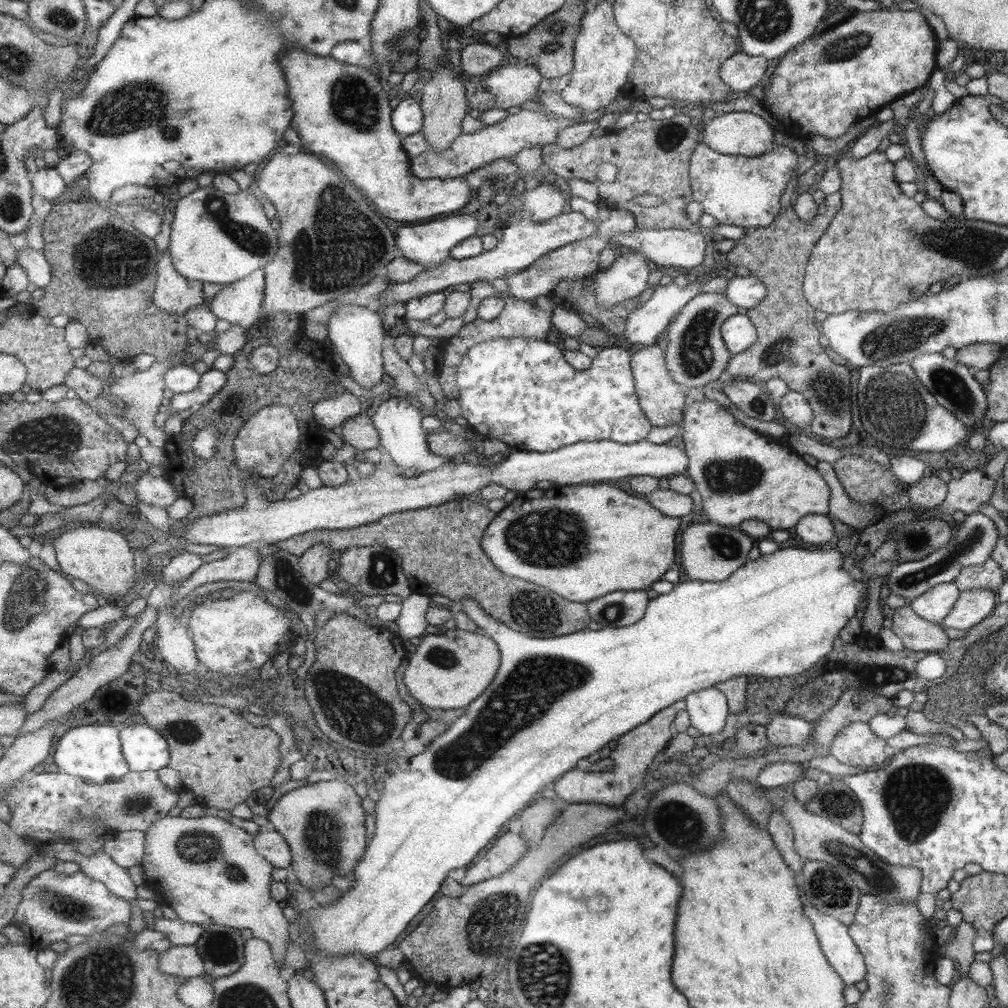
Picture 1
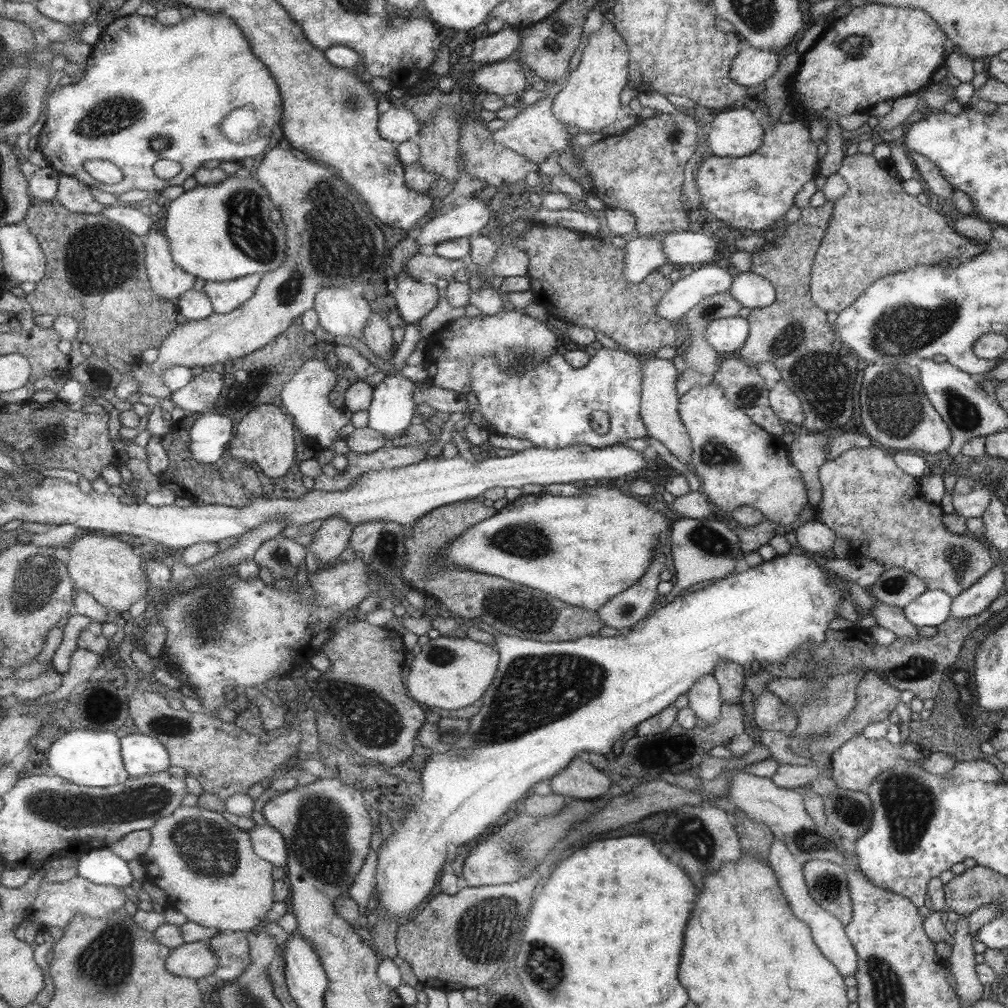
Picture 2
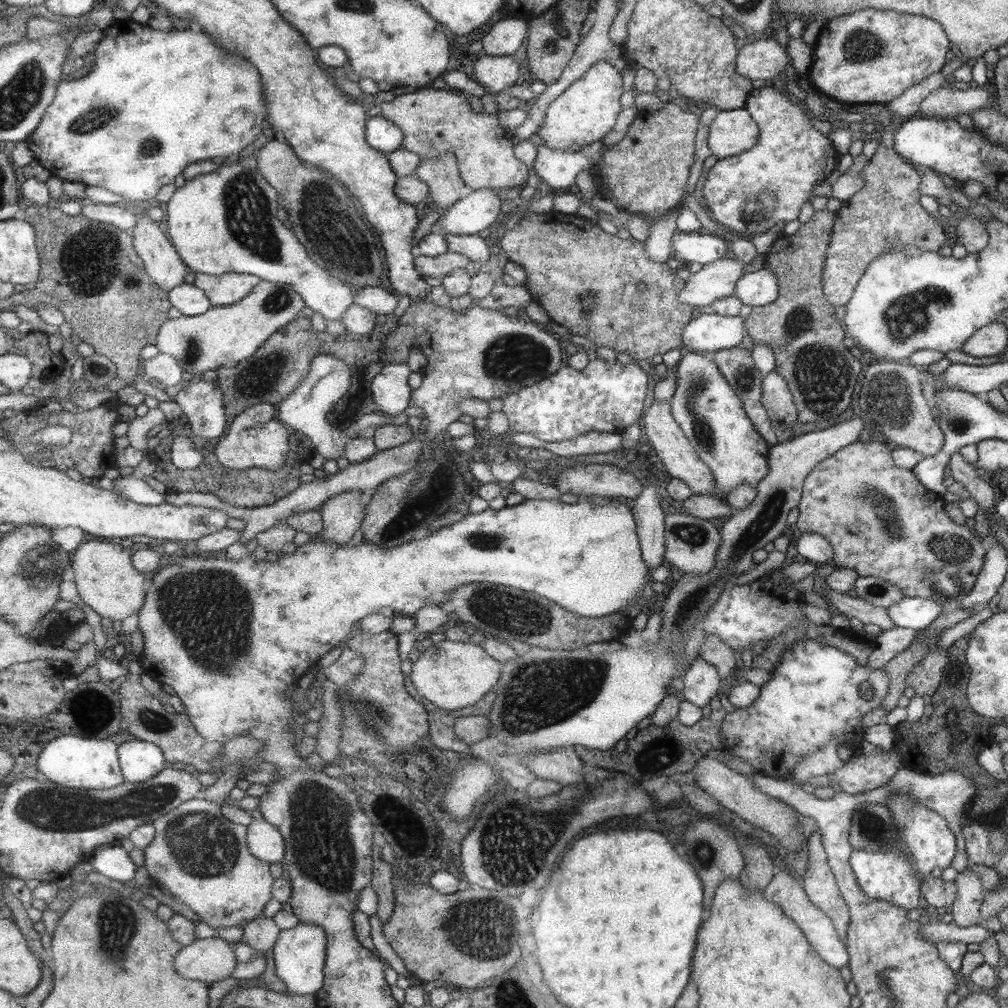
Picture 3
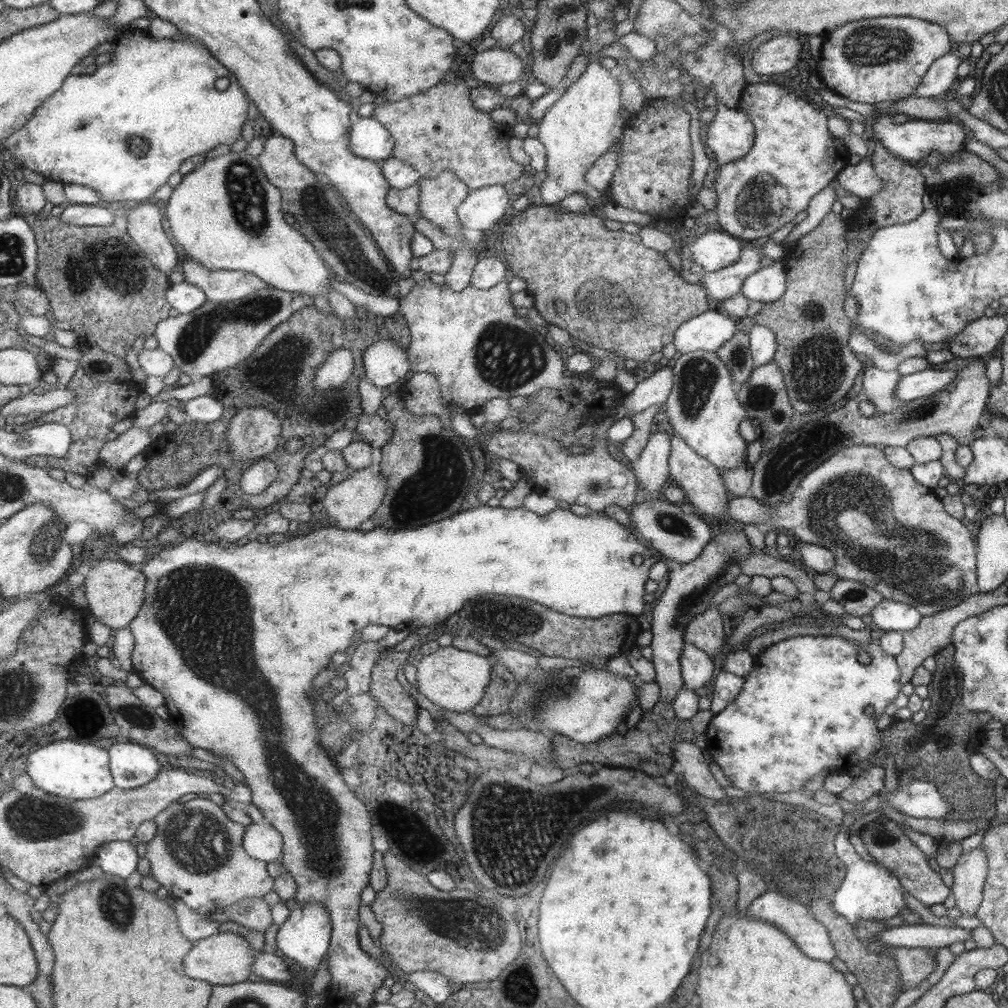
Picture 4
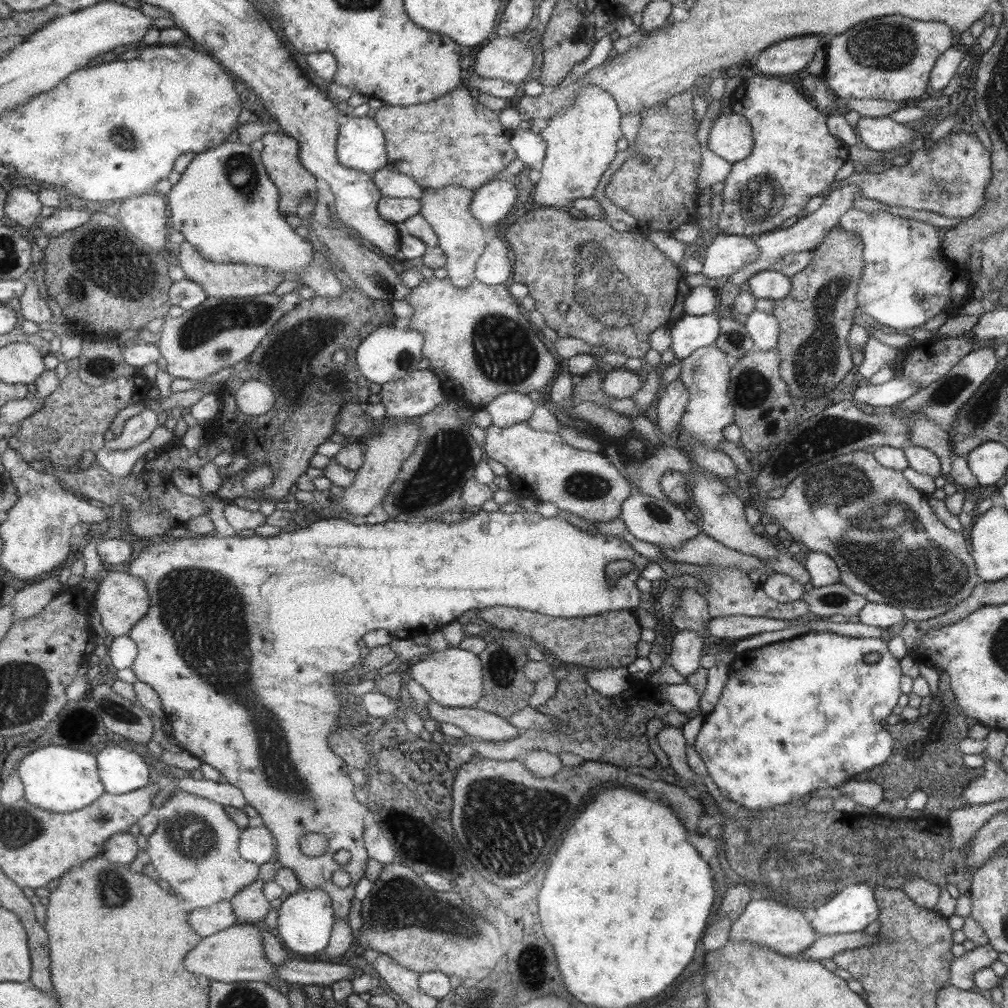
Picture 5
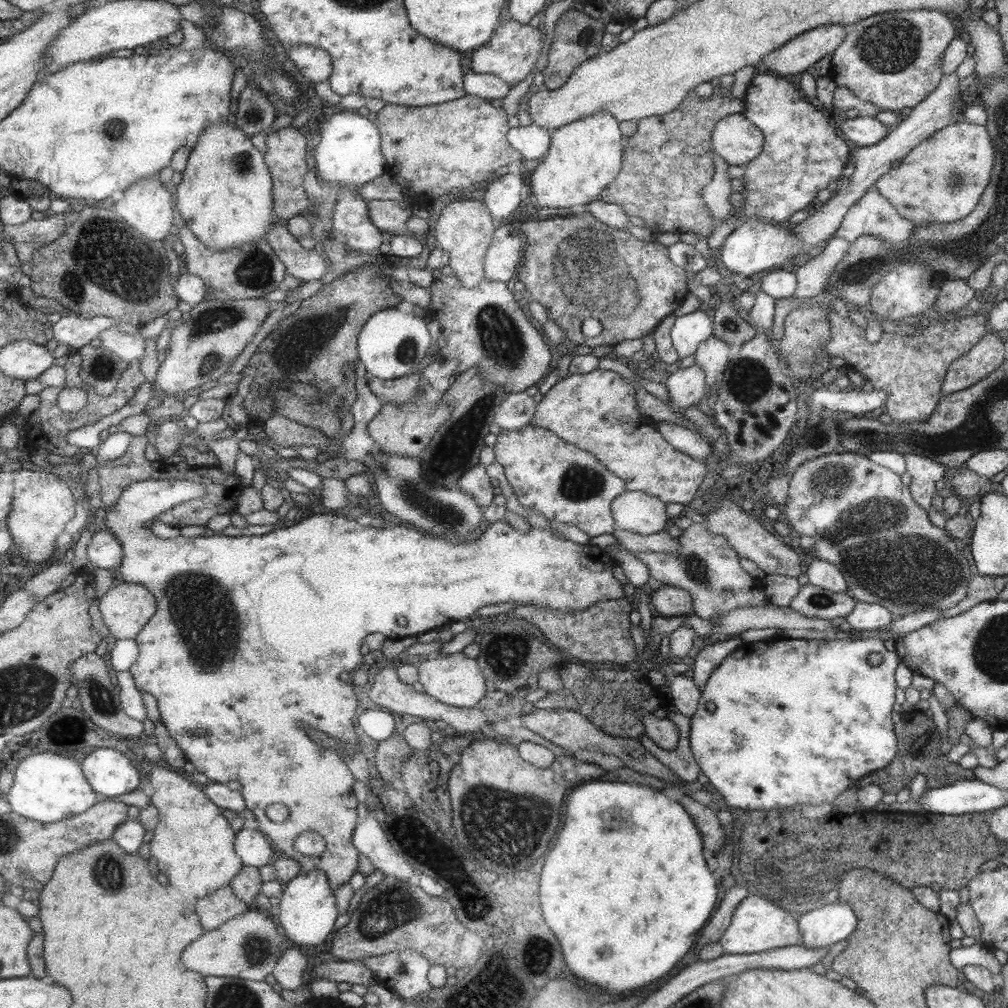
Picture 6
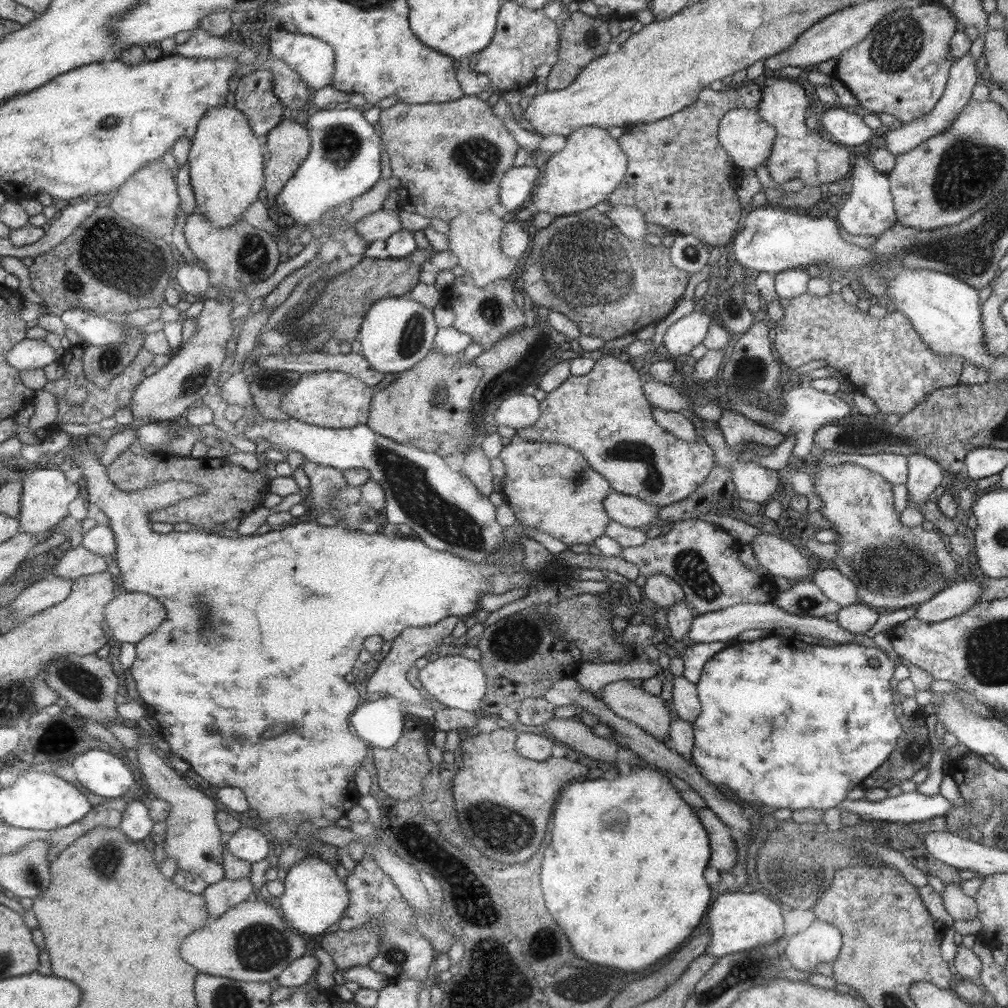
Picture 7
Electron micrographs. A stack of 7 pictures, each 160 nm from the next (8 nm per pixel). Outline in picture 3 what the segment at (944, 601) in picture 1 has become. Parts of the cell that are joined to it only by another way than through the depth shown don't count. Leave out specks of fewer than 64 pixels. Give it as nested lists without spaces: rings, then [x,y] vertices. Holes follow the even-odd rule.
[[[903,597],[886,610],[893,627],[911,628],[914,631],[927,628],[942,611],[939,605],[919,597]]]

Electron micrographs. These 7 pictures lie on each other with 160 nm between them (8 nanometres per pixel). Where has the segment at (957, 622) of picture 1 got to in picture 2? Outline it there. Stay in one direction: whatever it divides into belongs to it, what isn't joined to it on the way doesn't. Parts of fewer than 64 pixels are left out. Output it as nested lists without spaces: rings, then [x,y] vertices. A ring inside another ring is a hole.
[[[992,566],[980,580],[968,590],[952,599],[948,619],[965,620],[985,614],[997,592],[1003,588],[1003,572],[999,566]]]

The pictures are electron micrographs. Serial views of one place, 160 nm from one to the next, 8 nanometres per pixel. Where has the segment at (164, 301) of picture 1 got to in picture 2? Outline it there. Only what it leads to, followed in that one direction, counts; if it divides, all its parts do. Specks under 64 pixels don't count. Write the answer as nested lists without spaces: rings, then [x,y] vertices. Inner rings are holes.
[[[151,229],[145,242],[148,244],[148,275],[152,287],[161,298],[178,304],[180,296],[195,286],[197,277],[183,270],[174,261],[168,236]]]

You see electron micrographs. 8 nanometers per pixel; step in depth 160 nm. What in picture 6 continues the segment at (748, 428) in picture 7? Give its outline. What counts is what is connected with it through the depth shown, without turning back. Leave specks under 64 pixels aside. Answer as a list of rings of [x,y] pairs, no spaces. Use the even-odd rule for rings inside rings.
[[[598,368],[585,374],[567,374],[539,400],[533,418],[529,425],[552,431],[564,439],[566,443],[573,443],[581,450],[595,455],[601,466],[612,471],[617,478],[624,479],[625,491],[641,491],[654,496],[661,502],[676,502],[686,505],[706,483],[710,477],[707,463],[694,459],[691,455],[683,454],[673,447],[661,433],[657,434],[651,426],[650,420],[641,420],[635,391],[615,371],[599,370]]]

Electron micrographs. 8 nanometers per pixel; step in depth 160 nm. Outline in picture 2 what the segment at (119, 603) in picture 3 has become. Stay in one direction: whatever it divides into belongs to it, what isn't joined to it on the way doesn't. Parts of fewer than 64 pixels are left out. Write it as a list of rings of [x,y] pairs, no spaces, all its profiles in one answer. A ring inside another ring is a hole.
[[[93,532],[74,538],[64,547],[63,559],[76,588],[89,593],[109,611],[129,611],[149,592],[150,582],[144,569],[144,559],[123,537]]]

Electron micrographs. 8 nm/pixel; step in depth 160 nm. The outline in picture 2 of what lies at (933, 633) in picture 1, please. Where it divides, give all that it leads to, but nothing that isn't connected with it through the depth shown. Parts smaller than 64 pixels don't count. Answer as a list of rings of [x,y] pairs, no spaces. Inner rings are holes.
[[[875,602],[875,606],[869,610],[868,614],[875,619],[875,625],[885,628],[892,632],[896,638],[903,638],[903,640],[917,640],[915,627],[903,617],[903,610]]]

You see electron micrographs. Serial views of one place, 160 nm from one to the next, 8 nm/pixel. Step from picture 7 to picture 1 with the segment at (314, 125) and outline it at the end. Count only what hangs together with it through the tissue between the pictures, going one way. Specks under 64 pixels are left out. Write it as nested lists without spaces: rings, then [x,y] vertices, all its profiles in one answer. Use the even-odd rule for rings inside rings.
[[[402,96],[402,100],[393,112],[393,129],[401,139],[421,133],[425,128],[425,115],[420,102],[411,97]]]

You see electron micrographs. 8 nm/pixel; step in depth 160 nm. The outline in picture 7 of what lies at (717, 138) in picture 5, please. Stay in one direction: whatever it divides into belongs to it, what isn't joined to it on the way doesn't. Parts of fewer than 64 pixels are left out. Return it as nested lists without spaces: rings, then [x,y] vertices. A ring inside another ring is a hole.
[[[755,107],[729,110],[719,123],[720,145],[739,170],[751,169],[753,171],[767,161],[772,153],[772,145],[775,139],[775,128],[769,126],[760,118]]]

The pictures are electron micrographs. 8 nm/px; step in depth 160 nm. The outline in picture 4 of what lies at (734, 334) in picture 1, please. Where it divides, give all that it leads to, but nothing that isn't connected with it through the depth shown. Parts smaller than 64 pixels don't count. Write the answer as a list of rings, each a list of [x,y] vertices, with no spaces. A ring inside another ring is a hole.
[[[706,309],[677,328],[672,340],[677,355],[700,350],[715,352],[735,333],[736,323],[723,312]]]

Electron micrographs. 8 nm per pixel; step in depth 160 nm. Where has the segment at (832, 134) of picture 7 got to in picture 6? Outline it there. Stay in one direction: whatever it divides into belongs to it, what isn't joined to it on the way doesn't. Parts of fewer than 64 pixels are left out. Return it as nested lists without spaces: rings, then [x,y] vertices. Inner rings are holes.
[[[857,116],[856,118],[843,118],[839,120],[832,117],[832,124],[837,123],[837,129],[841,131],[841,137],[849,139],[849,143],[857,147],[869,147],[876,145],[888,136],[889,128],[885,124],[877,122],[873,117]]]

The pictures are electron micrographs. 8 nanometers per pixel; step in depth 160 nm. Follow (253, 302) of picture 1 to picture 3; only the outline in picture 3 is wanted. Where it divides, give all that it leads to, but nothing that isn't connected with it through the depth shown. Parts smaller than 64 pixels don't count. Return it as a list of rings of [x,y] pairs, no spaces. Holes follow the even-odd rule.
[[[195,273],[194,285],[207,293],[213,307],[235,304],[247,298],[262,281],[252,274],[227,273],[221,276]]]

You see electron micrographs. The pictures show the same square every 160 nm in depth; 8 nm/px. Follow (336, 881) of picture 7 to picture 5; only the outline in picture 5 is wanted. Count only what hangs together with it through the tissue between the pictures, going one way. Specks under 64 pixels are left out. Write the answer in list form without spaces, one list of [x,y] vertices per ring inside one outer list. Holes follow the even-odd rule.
[[[317,887],[313,890],[297,890],[288,895],[278,913],[276,933],[293,955],[318,954],[330,945],[336,911],[331,895],[325,889]]]

